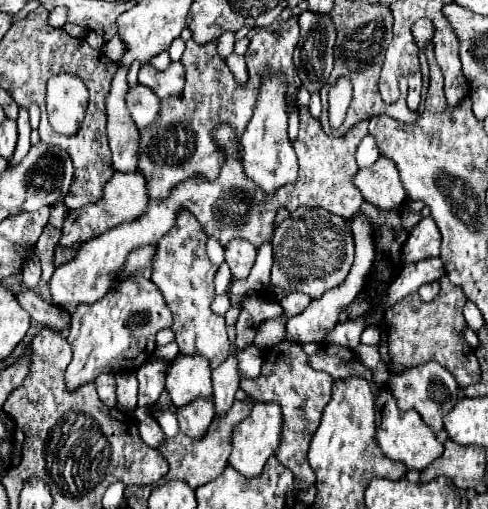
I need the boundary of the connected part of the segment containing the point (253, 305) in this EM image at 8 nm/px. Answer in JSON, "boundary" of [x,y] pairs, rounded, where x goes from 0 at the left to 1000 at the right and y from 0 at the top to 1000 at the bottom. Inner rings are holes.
{"boundary":[[[510,572],[510,583],[498,591],[498,607],[494,607],[490,631],[482,639],[486,686],[498,686],[498,682],[506,682],[506,674],[518,674],[527,642],[535,639],[535,631],[564,627],[564,623],[584,623],[584,611],[576,607],[576,599],[535,591],[535,583],[527,583],[523,572]]]}

